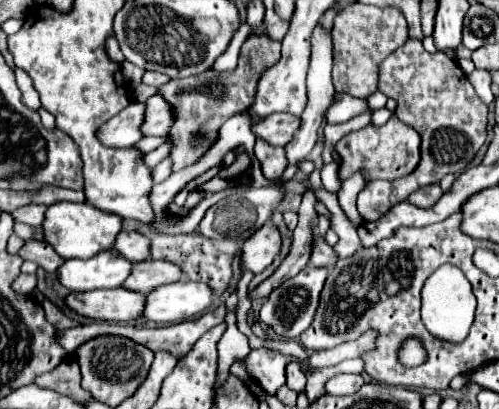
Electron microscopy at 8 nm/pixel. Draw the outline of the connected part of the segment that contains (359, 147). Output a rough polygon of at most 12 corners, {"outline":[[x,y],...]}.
{"outline":[[390,117],[338,141],[338,179],[400,179],[420,161],[420,135]]}

